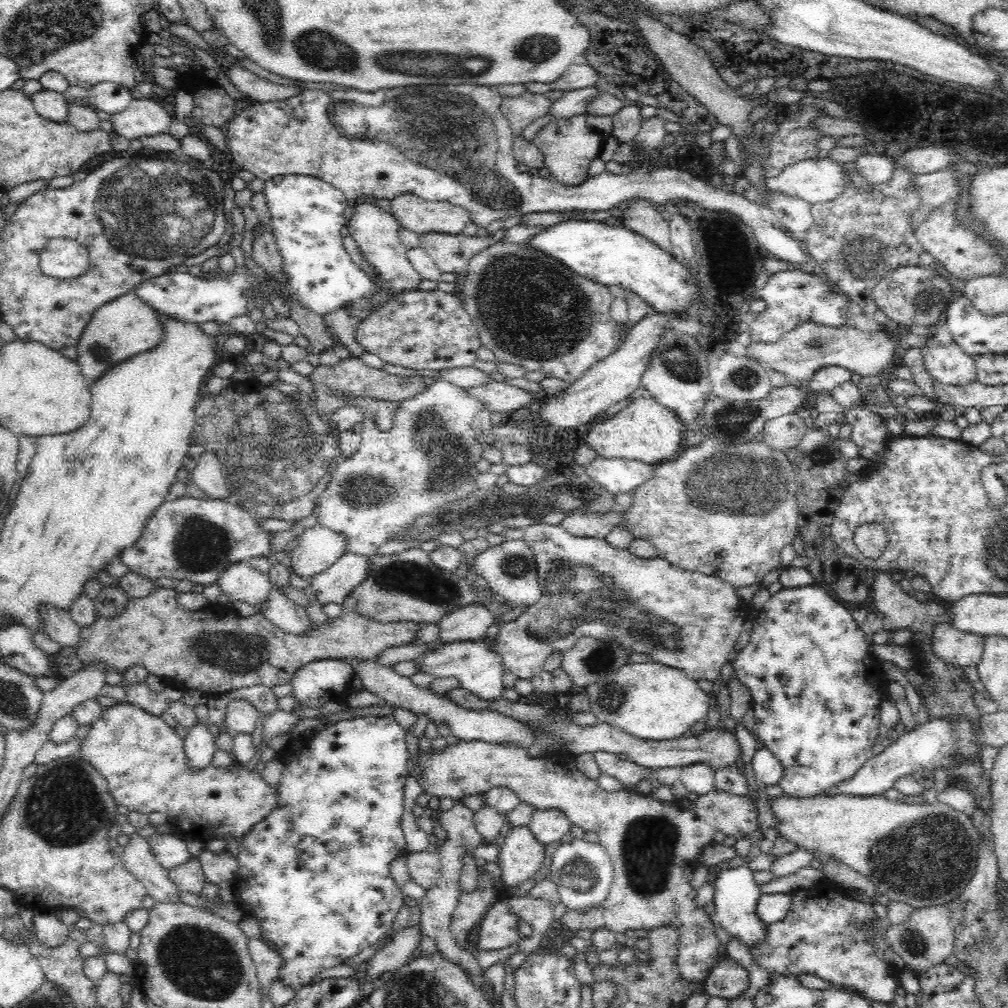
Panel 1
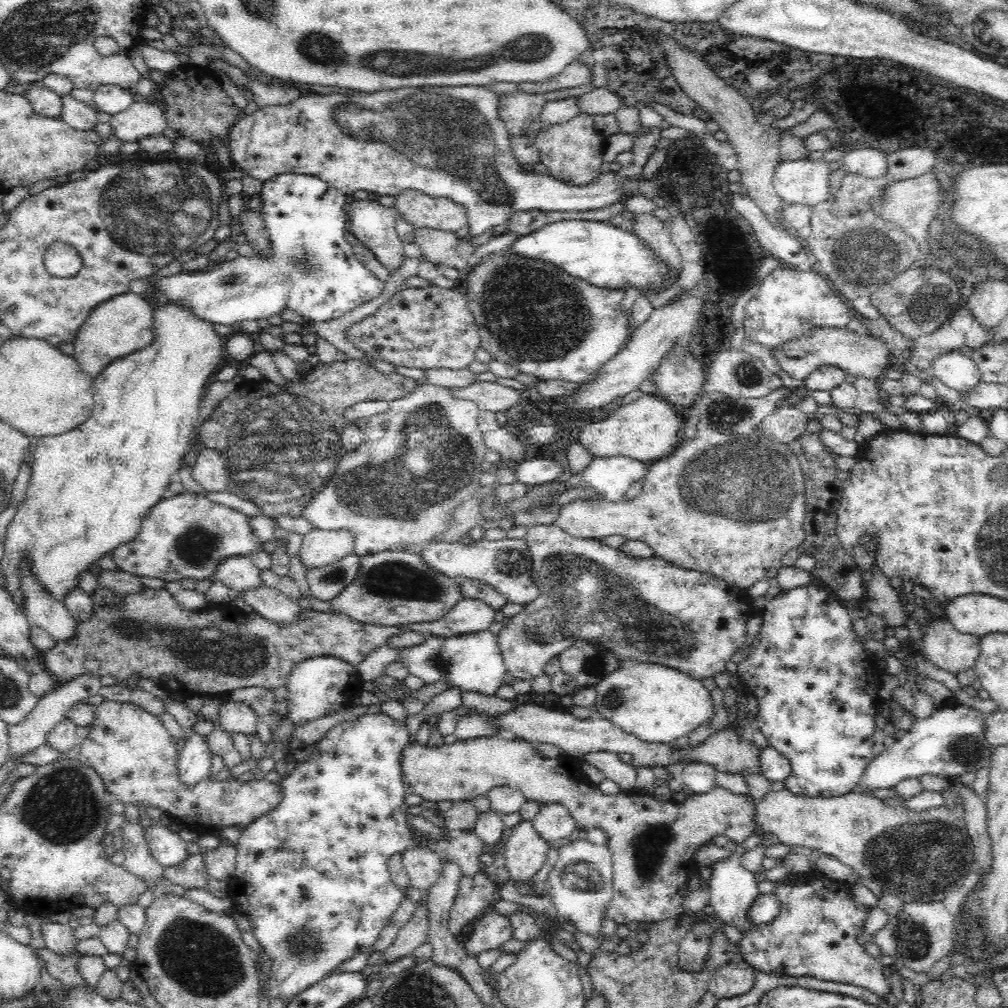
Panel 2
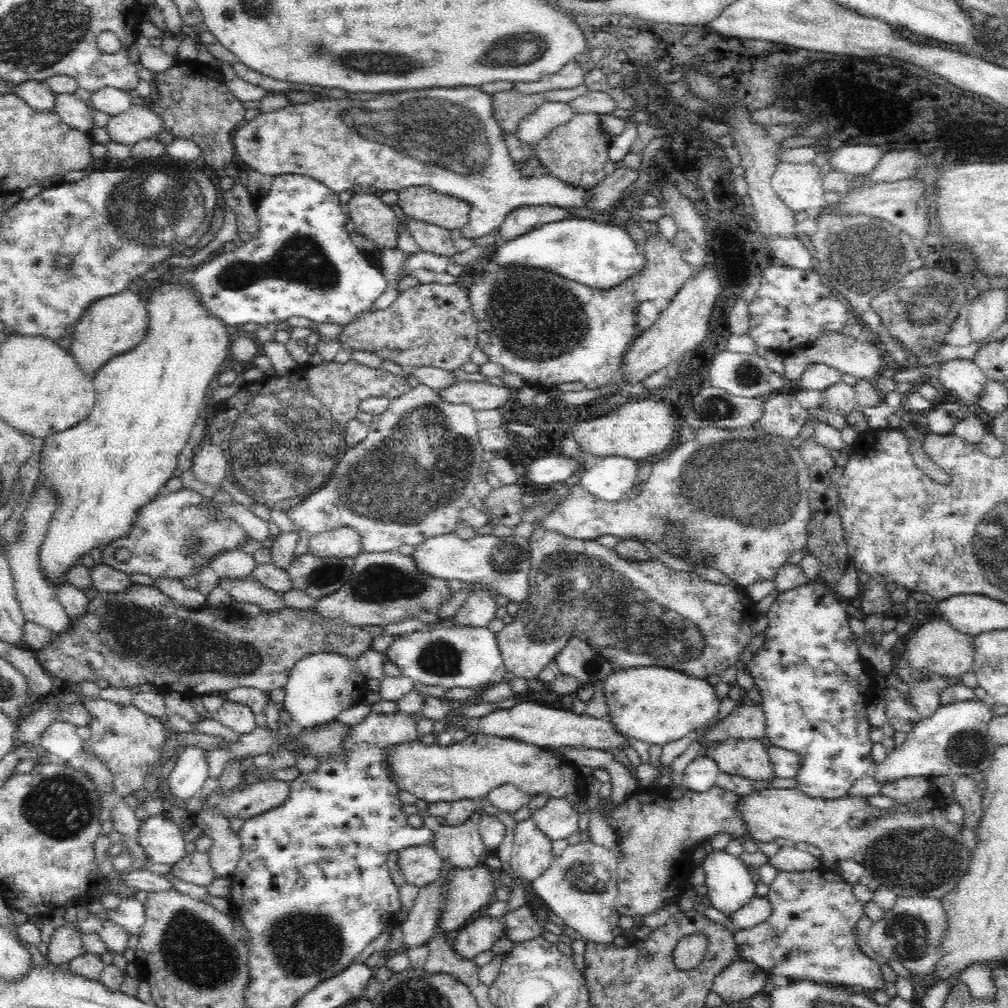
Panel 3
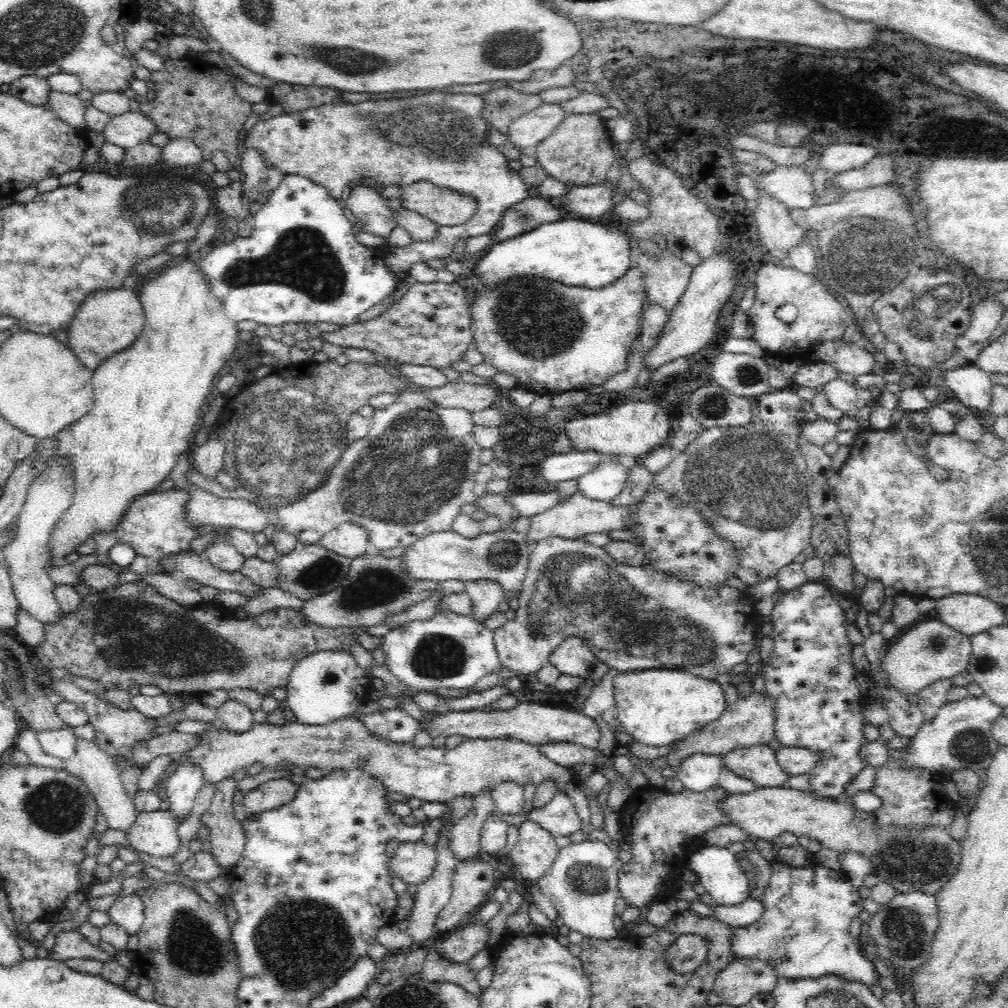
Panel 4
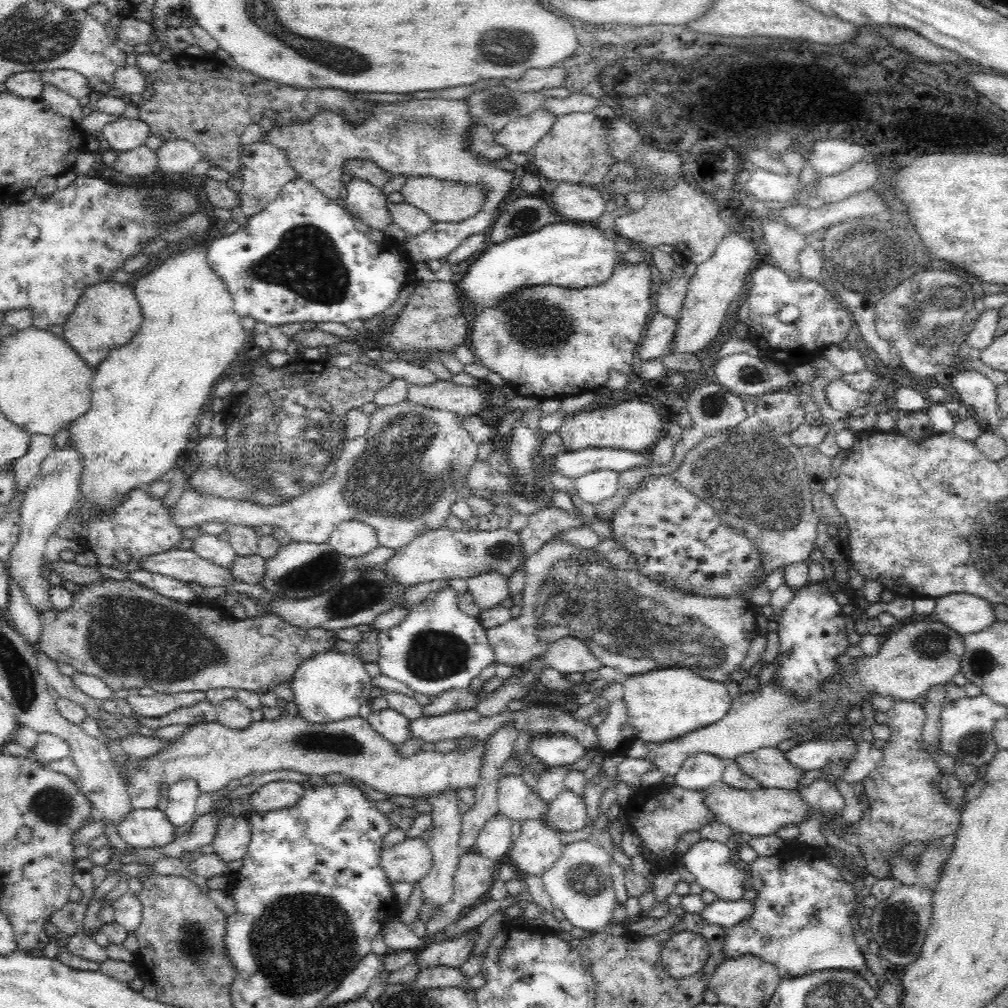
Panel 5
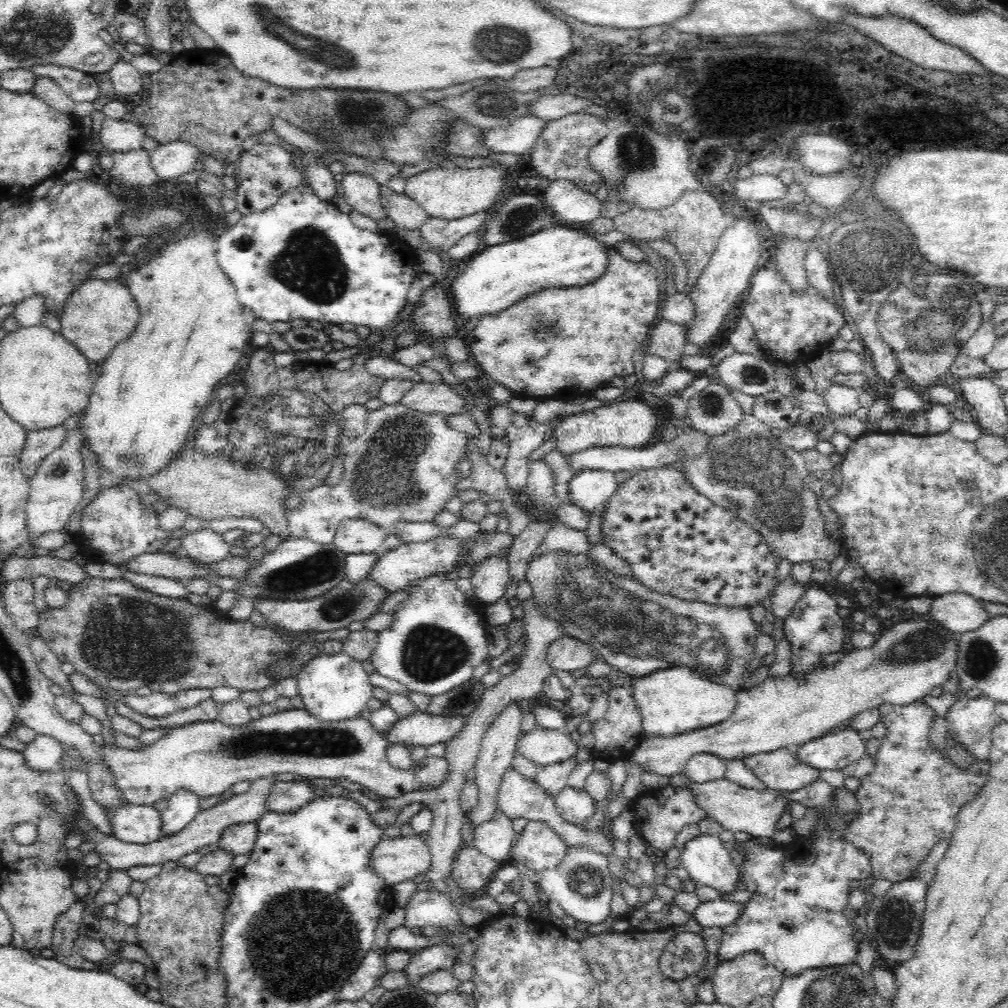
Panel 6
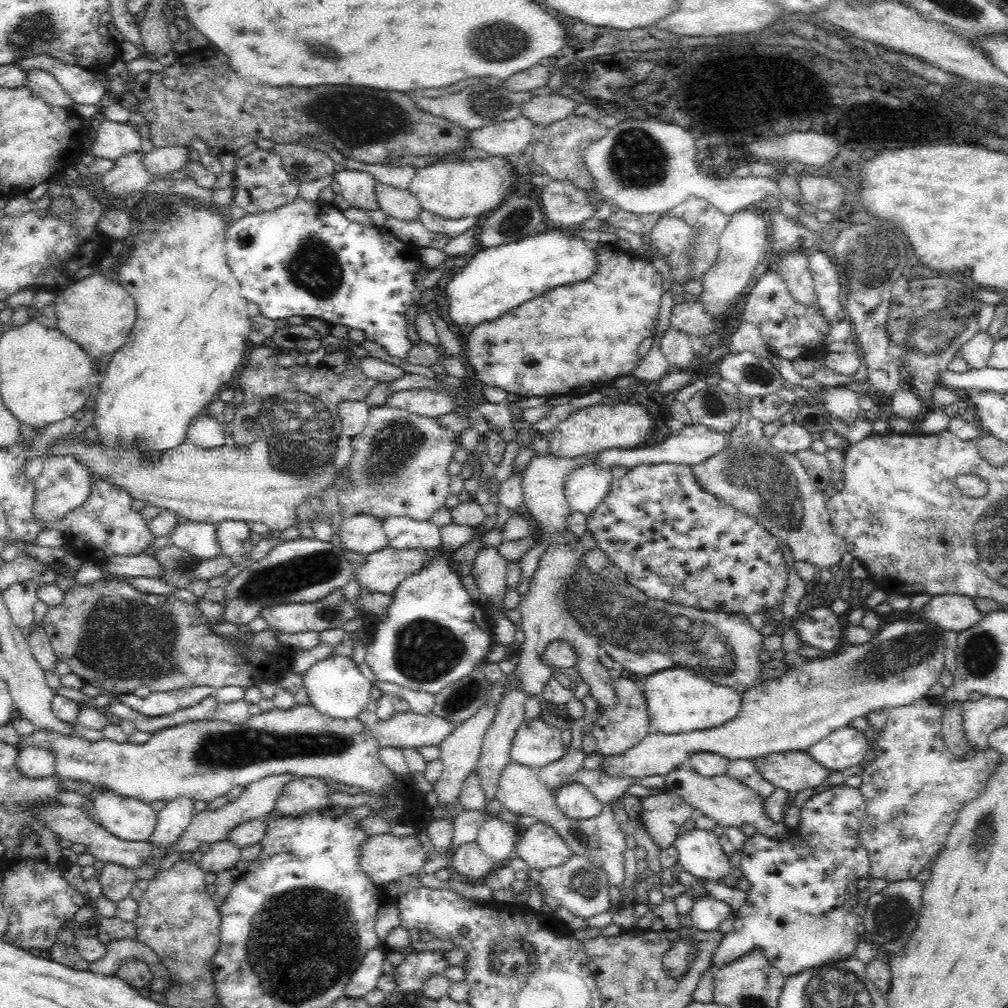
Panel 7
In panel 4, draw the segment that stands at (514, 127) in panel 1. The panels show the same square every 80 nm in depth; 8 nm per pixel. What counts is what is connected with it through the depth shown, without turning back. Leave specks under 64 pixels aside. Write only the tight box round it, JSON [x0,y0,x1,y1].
[480,86,543,134]

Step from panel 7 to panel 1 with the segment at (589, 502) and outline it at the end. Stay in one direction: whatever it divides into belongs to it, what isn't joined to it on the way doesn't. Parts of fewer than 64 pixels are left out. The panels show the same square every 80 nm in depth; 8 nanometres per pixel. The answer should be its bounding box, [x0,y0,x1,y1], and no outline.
[585,456,652,498]

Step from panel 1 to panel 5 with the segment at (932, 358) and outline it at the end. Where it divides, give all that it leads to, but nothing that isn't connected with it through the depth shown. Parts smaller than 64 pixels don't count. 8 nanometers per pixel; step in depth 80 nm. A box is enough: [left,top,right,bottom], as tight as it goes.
[952,372,1002,431]

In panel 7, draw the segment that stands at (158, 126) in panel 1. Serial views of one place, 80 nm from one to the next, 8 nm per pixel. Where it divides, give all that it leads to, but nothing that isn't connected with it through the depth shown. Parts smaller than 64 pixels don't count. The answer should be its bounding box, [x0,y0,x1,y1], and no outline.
[90,120,141,162]

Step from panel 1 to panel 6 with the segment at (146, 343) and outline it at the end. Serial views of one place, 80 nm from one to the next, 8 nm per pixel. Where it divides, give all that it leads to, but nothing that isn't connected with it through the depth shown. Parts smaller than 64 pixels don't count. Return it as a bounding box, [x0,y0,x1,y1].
[57,278,139,363]

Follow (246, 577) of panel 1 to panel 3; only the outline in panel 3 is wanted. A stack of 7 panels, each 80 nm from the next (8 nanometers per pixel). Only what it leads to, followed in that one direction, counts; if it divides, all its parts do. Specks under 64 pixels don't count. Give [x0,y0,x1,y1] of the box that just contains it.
[209,549,254,579]

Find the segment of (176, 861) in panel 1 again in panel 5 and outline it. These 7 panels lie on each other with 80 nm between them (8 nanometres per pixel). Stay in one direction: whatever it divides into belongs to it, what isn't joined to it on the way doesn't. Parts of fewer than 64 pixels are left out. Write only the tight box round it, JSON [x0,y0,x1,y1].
[116,808,175,848]

